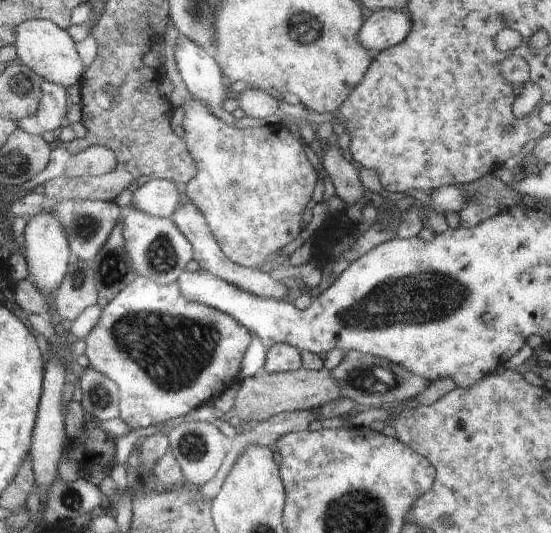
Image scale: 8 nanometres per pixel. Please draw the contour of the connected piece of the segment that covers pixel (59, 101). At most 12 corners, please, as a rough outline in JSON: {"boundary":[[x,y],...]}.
{"boundary":[[43,81],[33,117],[17,121],[32,135],[54,130],[70,101],[65,86]]}

